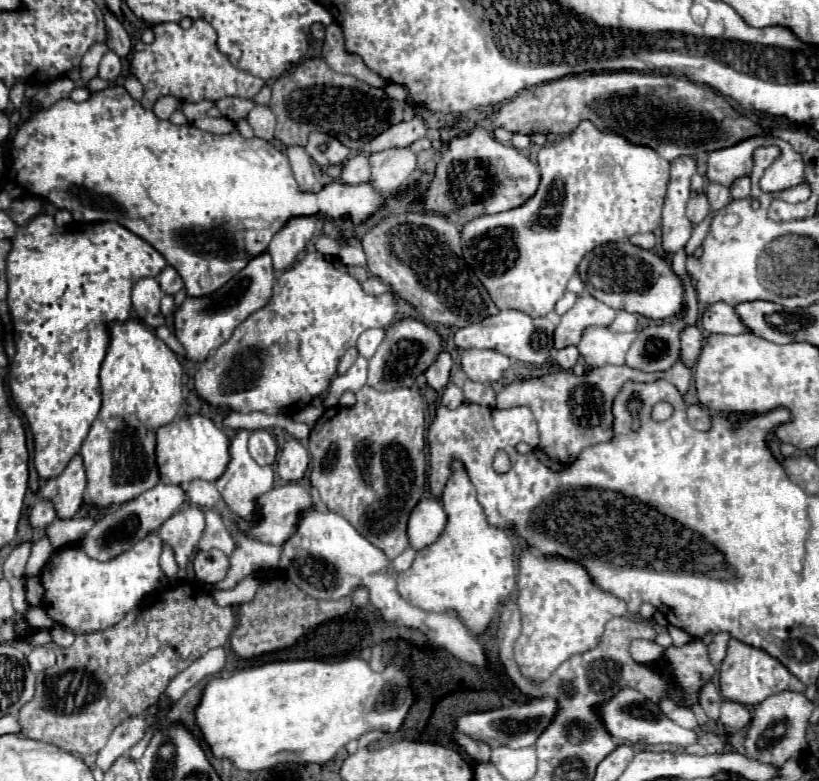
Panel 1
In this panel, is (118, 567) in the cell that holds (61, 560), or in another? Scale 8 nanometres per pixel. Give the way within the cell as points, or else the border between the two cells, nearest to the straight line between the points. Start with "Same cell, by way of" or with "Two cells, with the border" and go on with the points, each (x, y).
Same cell, by way of (62, 561)

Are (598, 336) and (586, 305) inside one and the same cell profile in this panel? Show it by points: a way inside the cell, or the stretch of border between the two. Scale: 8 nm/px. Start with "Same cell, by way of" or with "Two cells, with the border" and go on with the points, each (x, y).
Two cells, with the border (577, 346), (578, 343), (580, 343), (581, 341), (584, 331), (588, 327), (606, 327)

